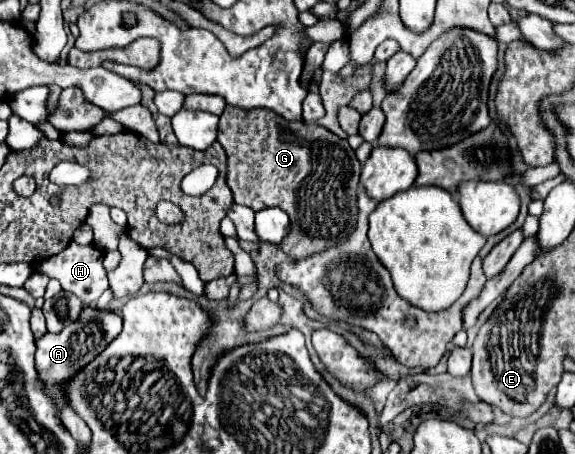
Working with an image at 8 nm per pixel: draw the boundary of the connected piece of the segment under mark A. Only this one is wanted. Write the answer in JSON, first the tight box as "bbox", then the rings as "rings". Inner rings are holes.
{"bbox":[35,307,121,403],"rings":[[[83,307],[79,319],[75,323],[69,323],[59,333],[45,333],[37,339],[37,355],[35,363],[41,375],[41,381],[47,385],[47,391],[63,403],[63,391],[61,383],[65,383],[75,371],[85,367],[93,357],[97,357],[117,335],[121,333],[121,315],[119,311],[111,309],[95,309],[95,307]]]}

